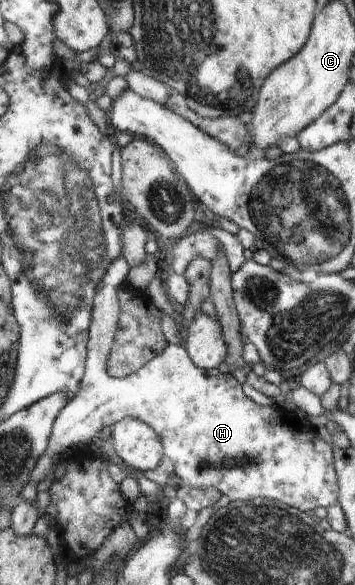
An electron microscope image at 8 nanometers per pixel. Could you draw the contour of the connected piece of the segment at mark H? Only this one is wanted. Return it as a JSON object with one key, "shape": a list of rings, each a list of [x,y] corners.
{"shape":[[[119,256],[117,260],[111,262],[107,272],[101,278],[99,288],[96,289],[95,301],[93,302],[95,308],[92,309],[92,324],[89,329],[87,366],[84,369],[84,378],[82,385],[80,386],[80,392],[76,394],[76,397],[73,398],[73,400],[69,400],[68,404],[64,406],[63,412],[56,417],[56,422],[53,425],[52,438],[49,441],[49,448],[45,449],[44,456],[41,457],[41,460],[37,462],[36,468],[33,469],[33,478],[29,478],[30,482],[37,482],[37,484],[39,484],[42,480],[45,480],[45,476],[53,470],[55,462],[67,452],[68,448],[91,444],[91,440],[93,440],[93,437],[97,432],[110,429],[113,425],[126,417],[140,419],[142,422],[148,423],[148,425],[156,431],[156,434],[159,435],[164,442],[165,456],[173,463],[174,476],[177,476],[179,480],[183,480],[183,484],[187,484],[191,487],[203,486],[203,488],[215,488],[215,490],[221,492],[221,495],[225,494],[231,501],[247,502],[256,499],[273,500],[275,502],[283,502],[296,508],[297,511],[305,512],[309,512],[309,510],[314,511],[316,508],[321,508],[321,506],[327,508],[327,506],[337,503],[339,501],[339,478],[335,468],[335,451],[313,428],[311,428],[309,424],[306,423],[304,416],[301,413],[291,412],[285,408],[282,409],[281,406],[273,408],[255,403],[249,397],[245,396],[245,393],[242,391],[242,382],[235,379],[235,376],[231,373],[221,373],[219,369],[203,370],[193,362],[184,346],[168,344],[167,348],[159,357],[155,357],[149,361],[148,364],[144,366],[143,370],[134,376],[127,378],[113,378],[112,375],[108,373],[109,353],[112,352],[113,341],[115,340],[115,334],[119,325],[119,294],[121,286],[126,284],[130,270],[131,267],[128,265],[128,262],[125,262],[125,259],[122,256]]]}

